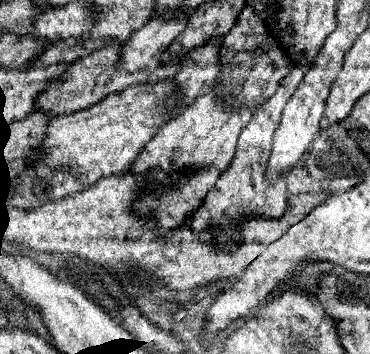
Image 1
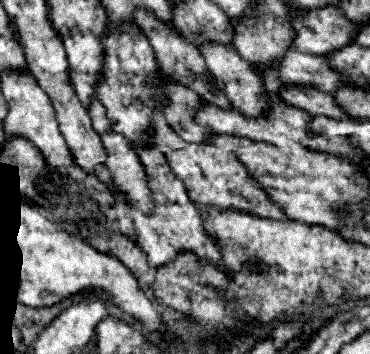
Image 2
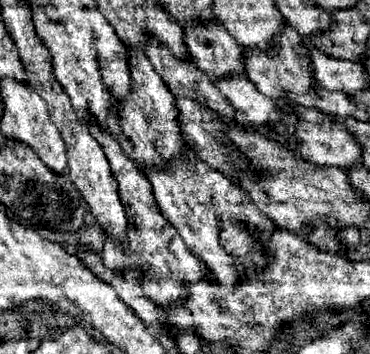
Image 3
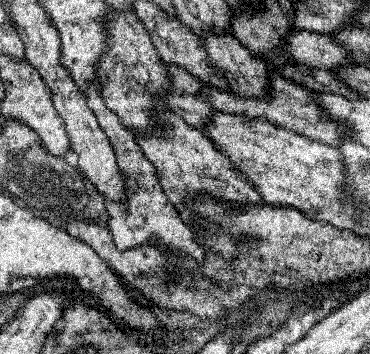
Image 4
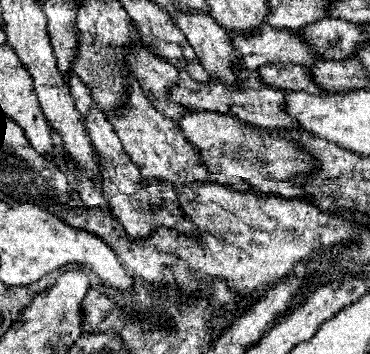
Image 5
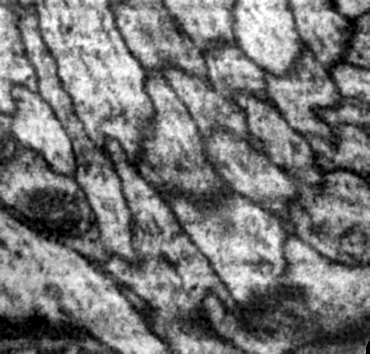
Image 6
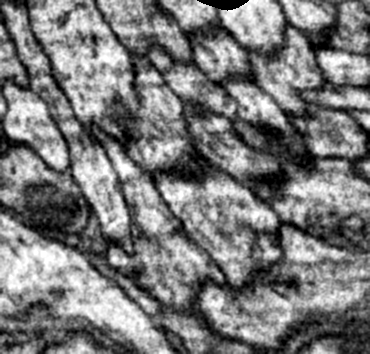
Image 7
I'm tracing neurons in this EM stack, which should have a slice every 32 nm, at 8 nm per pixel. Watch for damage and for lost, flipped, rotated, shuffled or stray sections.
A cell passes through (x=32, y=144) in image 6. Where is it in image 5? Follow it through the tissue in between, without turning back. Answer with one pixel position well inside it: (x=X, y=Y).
(x=12, y=93)

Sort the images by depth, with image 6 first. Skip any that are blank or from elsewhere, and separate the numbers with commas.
6, 7, 3, 1, 4, 2, 5

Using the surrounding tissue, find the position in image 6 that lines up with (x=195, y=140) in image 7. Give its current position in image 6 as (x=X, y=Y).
(x=199, y=146)

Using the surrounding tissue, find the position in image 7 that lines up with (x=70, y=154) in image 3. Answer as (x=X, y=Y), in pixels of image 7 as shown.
(x=71, y=151)

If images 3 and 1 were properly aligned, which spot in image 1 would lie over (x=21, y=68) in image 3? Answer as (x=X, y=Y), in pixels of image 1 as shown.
(x=369, y=21)

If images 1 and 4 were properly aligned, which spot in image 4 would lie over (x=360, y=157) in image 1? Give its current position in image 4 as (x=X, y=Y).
(x=36, y=194)

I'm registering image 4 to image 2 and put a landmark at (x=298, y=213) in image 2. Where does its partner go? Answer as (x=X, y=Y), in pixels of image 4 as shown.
(x=266, y=192)

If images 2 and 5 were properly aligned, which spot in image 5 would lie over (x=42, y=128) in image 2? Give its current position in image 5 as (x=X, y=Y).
(x=26, y=109)

